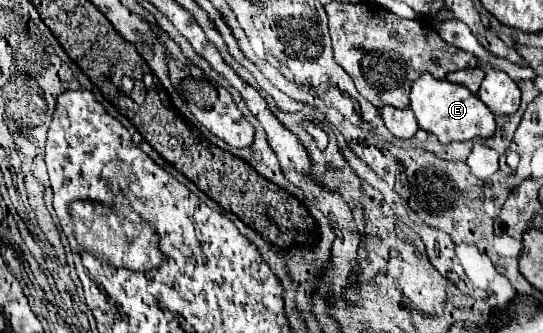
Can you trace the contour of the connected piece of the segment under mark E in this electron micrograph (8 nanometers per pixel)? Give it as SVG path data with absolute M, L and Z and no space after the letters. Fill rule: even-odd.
M423 73L411 87L411 103L419 127L437 135L441 143L451 141L469 141L469 139L487 139L495 133L495 117L485 107L485 103L471 93L467 87L449 83L445 79L431 79L429 73Z

